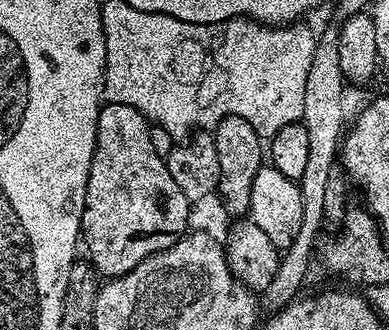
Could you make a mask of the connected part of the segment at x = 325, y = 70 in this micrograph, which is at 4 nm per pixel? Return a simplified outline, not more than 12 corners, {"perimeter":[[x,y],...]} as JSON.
{"perimeter":[[340,24],[319,33],[302,123],[302,227],[262,294],[297,299],[325,225],[326,182],[346,130]]}

